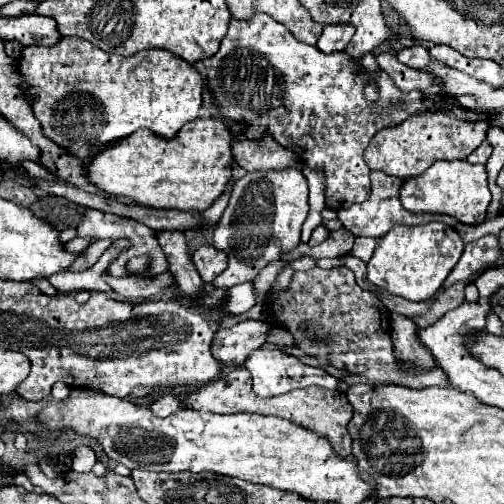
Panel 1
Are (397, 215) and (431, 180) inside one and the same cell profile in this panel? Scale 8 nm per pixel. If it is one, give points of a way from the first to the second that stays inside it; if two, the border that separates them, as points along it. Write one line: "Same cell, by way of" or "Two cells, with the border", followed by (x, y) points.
Two cells, with the border (402, 181), (399, 198), (401, 204), (409, 212), (415, 214), (447, 215), (458, 221), (458, 223)

